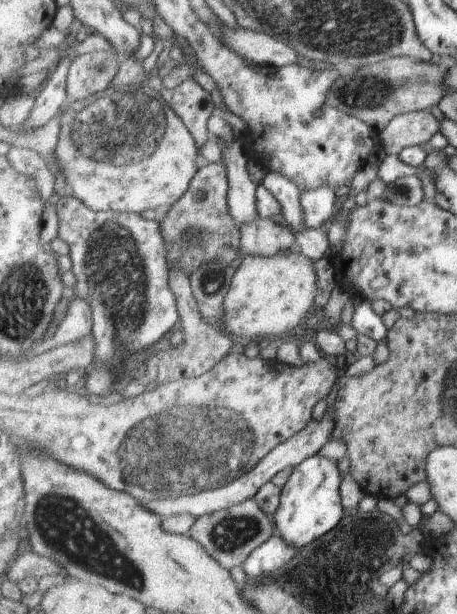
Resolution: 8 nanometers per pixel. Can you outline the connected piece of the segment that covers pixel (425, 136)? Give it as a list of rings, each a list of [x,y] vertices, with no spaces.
[[[418,110],[394,117],[381,132],[387,154],[399,154],[408,146],[429,145],[439,132],[438,119],[430,110]]]

